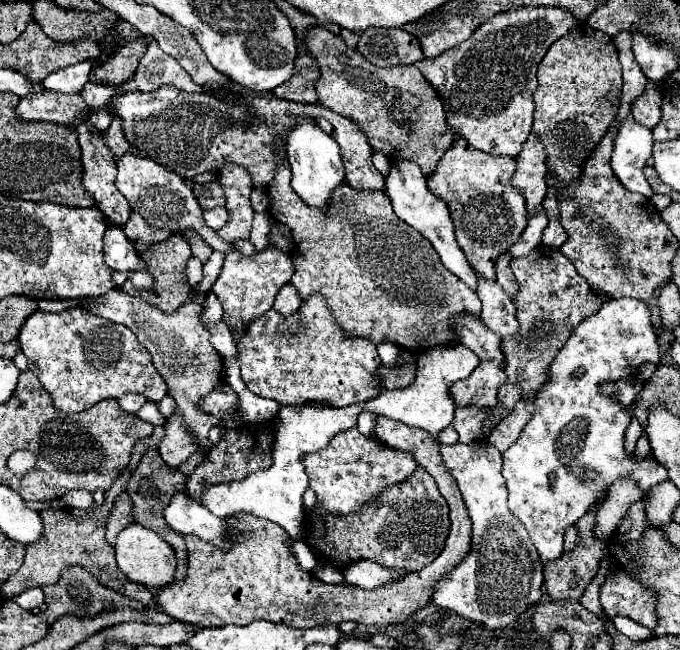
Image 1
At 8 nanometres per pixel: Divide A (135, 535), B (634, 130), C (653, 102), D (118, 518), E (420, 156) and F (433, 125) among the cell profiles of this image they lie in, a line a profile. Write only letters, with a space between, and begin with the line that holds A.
A
B
C
D
E F

